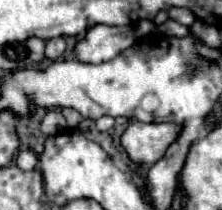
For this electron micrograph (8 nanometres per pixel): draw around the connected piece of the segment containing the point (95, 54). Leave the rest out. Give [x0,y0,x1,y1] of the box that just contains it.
[75,25,135,63]

